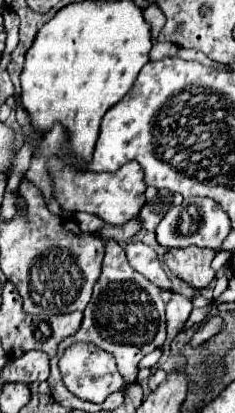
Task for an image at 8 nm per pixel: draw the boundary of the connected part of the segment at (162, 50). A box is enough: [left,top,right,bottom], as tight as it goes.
[149,43,203,61]

